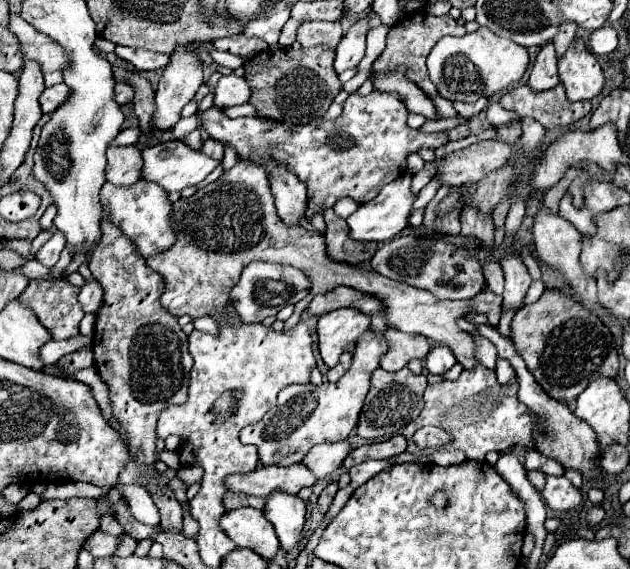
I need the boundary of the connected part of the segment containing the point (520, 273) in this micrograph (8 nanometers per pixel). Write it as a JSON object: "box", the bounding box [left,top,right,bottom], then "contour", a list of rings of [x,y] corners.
{"box":[501,255,531,311],"contour":[[[507,255],[505,259],[501,259],[501,267],[505,273],[505,289],[501,295],[503,311],[517,311],[519,307],[523,307],[523,299],[531,285],[531,277],[519,255]]]}

